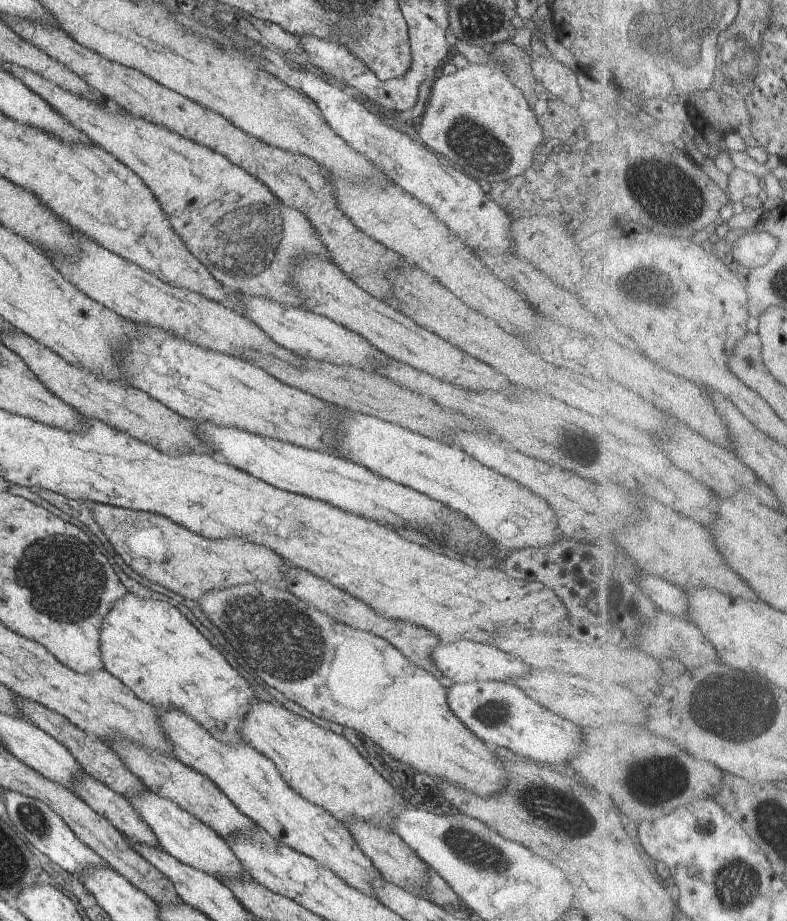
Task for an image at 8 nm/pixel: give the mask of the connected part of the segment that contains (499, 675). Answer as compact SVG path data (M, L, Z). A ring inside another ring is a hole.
M456 642L456 644L438 644L431 652L435 668L440 670L446 679L454 683L473 683L476 680L502 681L506 678L517 678L528 673L530 666L522 664L516 658L508 658L502 650L494 646L474 644L474 642Z

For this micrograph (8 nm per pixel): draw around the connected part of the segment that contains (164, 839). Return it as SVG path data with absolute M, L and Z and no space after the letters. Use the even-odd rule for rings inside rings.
M147 788L138 796L129 798L129 802L134 806L134 810L140 814L140 818L146 820L146 824L152 828L152 832L156 834L156 838L160 842L160 847L170 856L175 856L176 860L180 860L182 864L192 866L192 868L196 868L204 874L215 876L217 879L253 880L252 876L246 873L244 866L240 864L240 860L236 858L236 854L232 852L225 839L213 828L200 822L192 814L188 814L184 808L174 804L172 800L162 798Z

